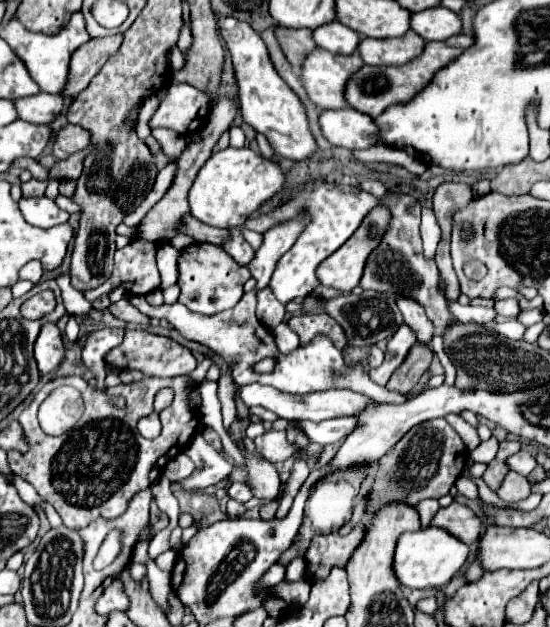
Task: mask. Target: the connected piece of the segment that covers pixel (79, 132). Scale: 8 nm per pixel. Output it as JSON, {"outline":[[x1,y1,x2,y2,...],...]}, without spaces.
{"outline":[[68,124,64,126,56,138,54,138,54,156,58,160,66,160,68,156,72,156,74,152,80,152,80,150,86,150,90,144,90,134,82,128,82,126,74,126,74,124]]}

